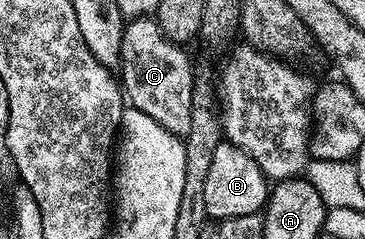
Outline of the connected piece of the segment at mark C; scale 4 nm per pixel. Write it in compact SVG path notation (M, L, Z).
M133 17L125 24L119 64L119 83L124 98L135 109L147 113L147 117L159 121L163 129L182 137L191 133L195 102L193 63L185 51L188 50L182 44L172 43L161 32L156 18Z

